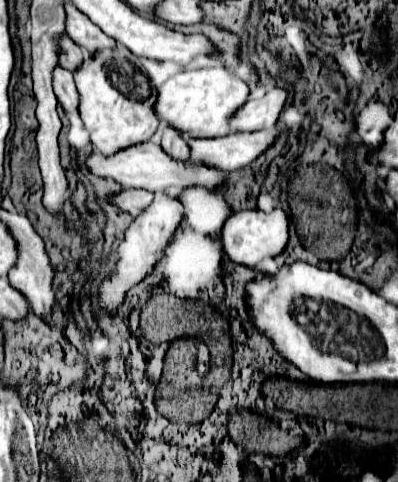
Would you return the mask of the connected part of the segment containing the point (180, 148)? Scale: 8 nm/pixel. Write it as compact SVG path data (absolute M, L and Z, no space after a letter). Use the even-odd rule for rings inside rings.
M163 124L163 142L161 142L163 150L175 158L175 160L187 160L189 158L189 150L187 150L187 142L183 140L183 136L179 134L179 130L175 130L173 126Z

